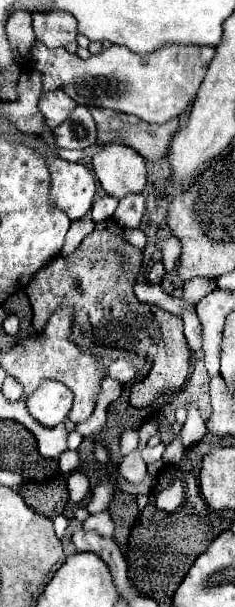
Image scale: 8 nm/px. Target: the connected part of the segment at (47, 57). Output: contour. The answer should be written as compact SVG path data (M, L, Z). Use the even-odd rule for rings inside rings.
M35 41L29 51L29 71L41 73L43 89L65 91L71 99L85 107L105 107L139 117L145 123L161 125L187 109L195 99L205 71L215 55L213 47L203 45L163 45L153 53L133 53L121 45L111 45L99 55L79 59L65 49L49 49Z

